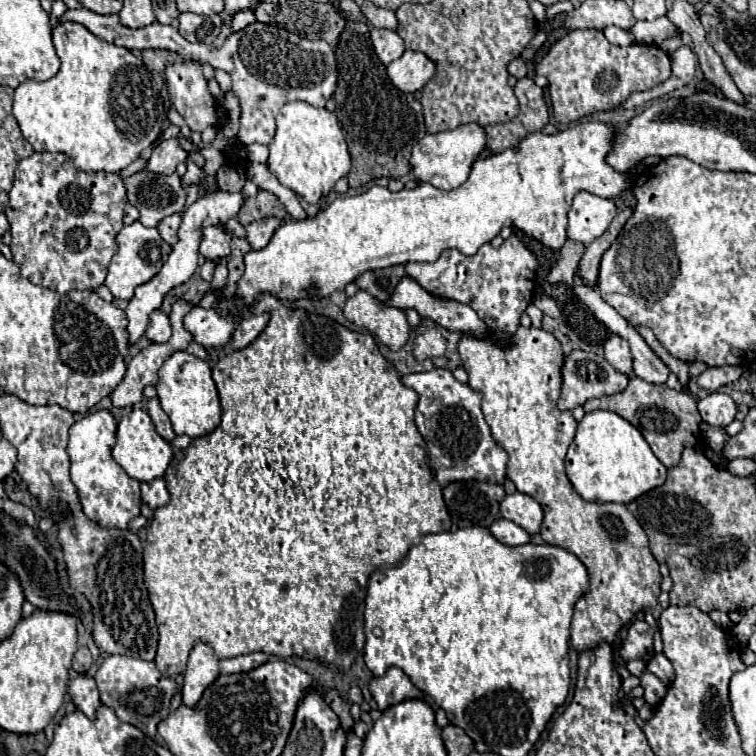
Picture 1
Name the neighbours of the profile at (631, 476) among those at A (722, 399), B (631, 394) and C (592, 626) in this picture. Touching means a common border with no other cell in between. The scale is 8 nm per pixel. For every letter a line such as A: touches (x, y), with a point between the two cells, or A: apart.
A: apart
B: touches (636, 428)
C: touches (574, 487)

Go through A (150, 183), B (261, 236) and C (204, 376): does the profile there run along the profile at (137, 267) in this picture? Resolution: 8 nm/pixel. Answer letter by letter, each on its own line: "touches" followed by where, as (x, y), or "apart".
A: touches (146, 225)
B: apart
C: apart

